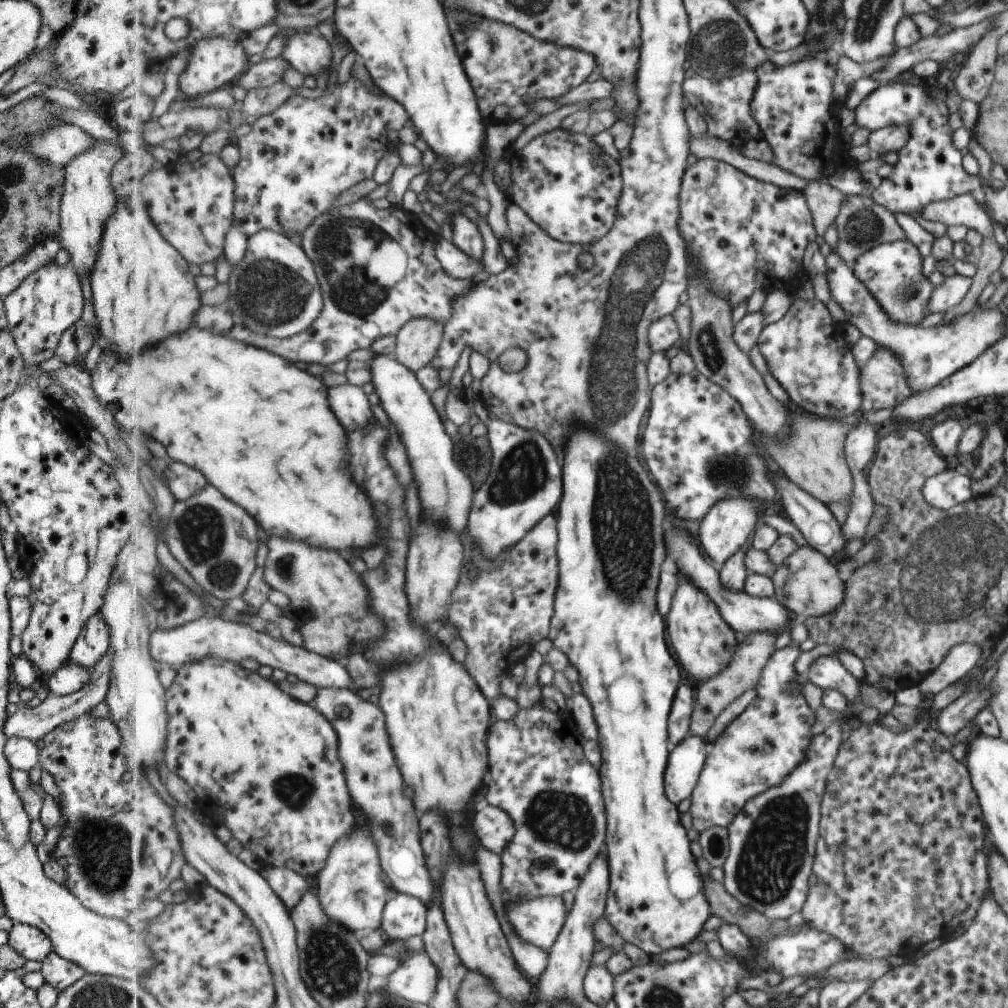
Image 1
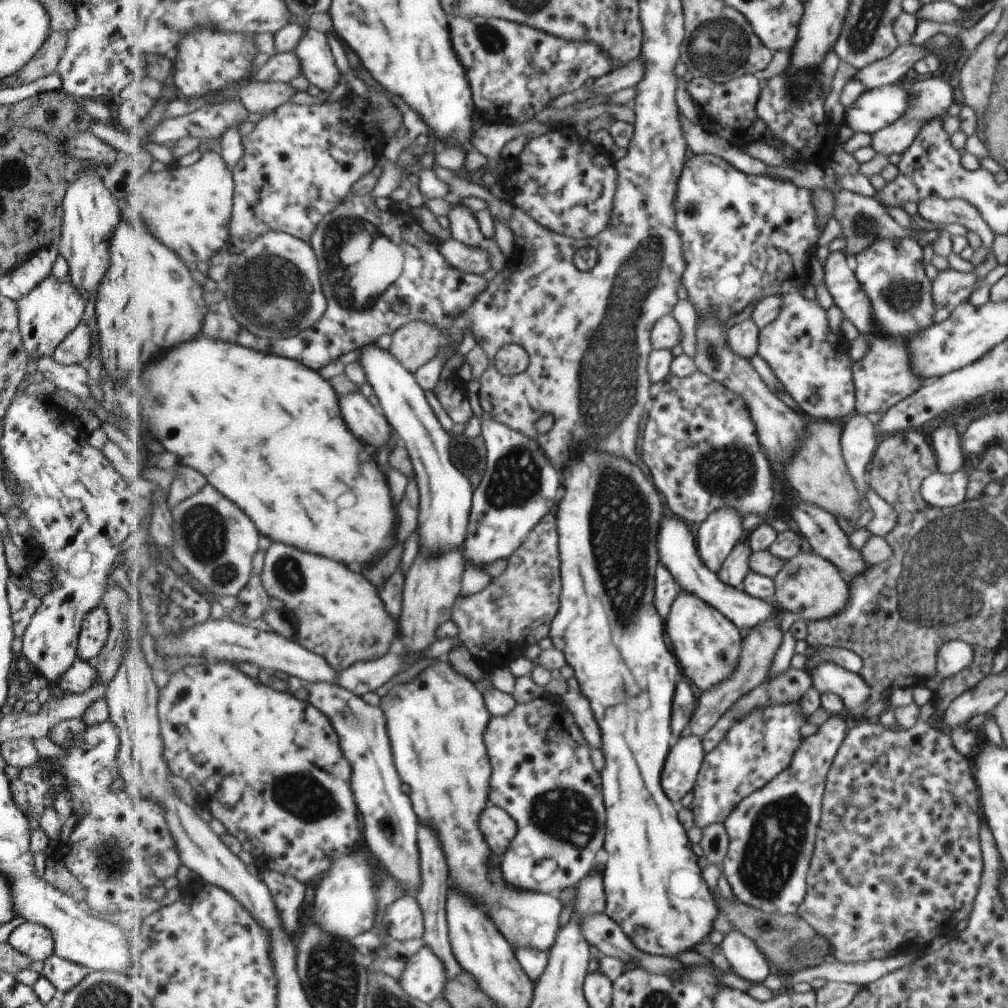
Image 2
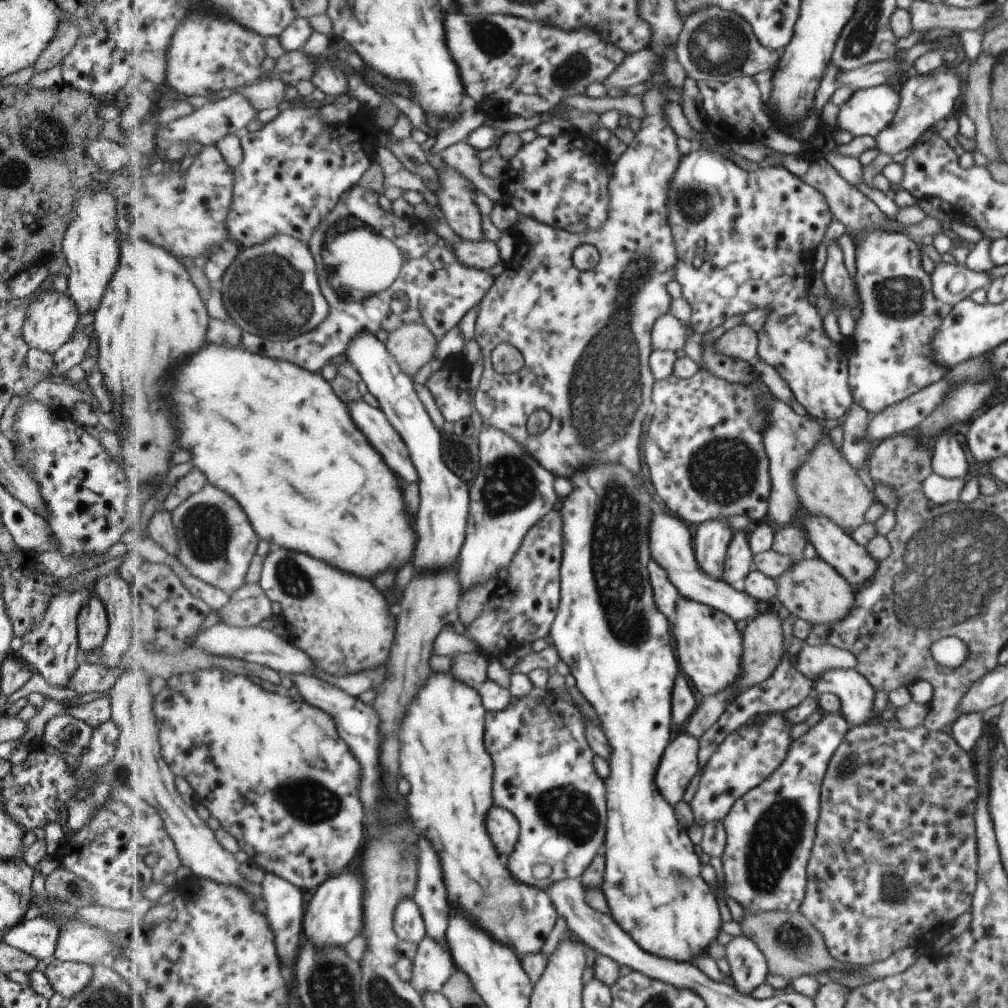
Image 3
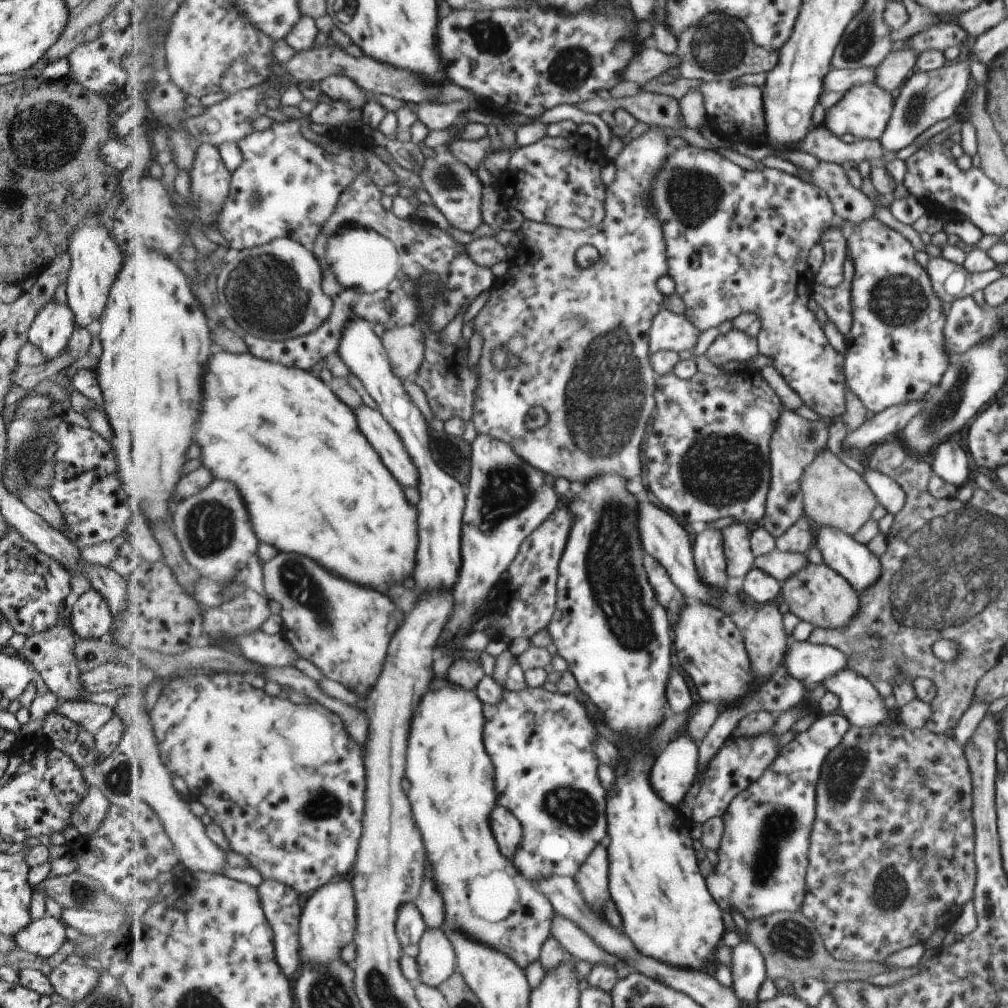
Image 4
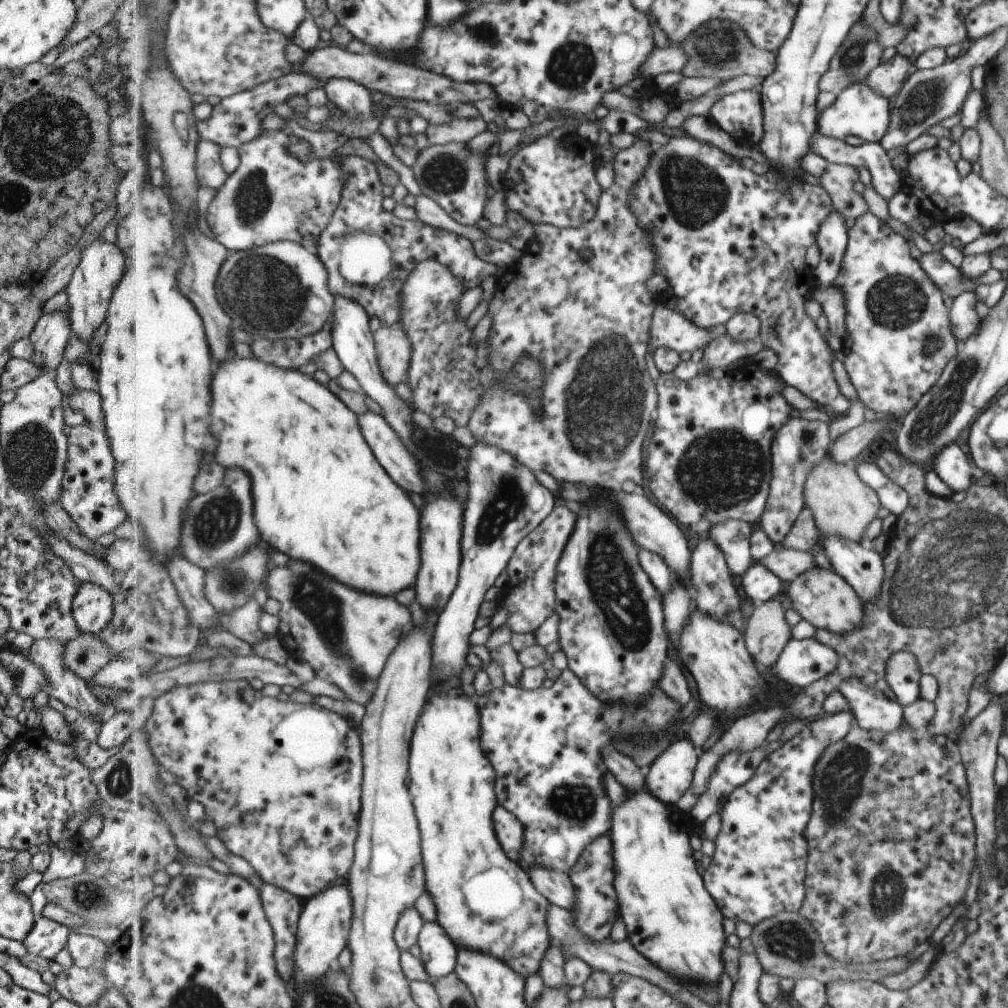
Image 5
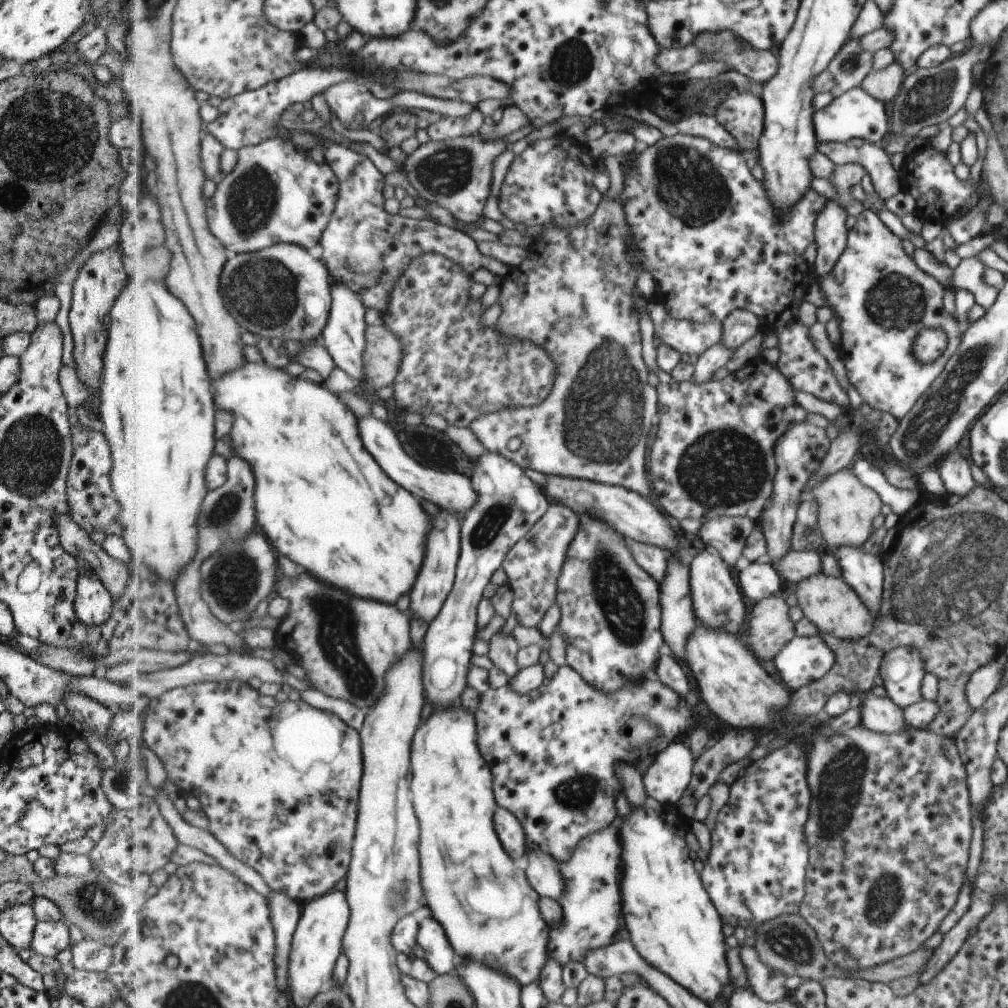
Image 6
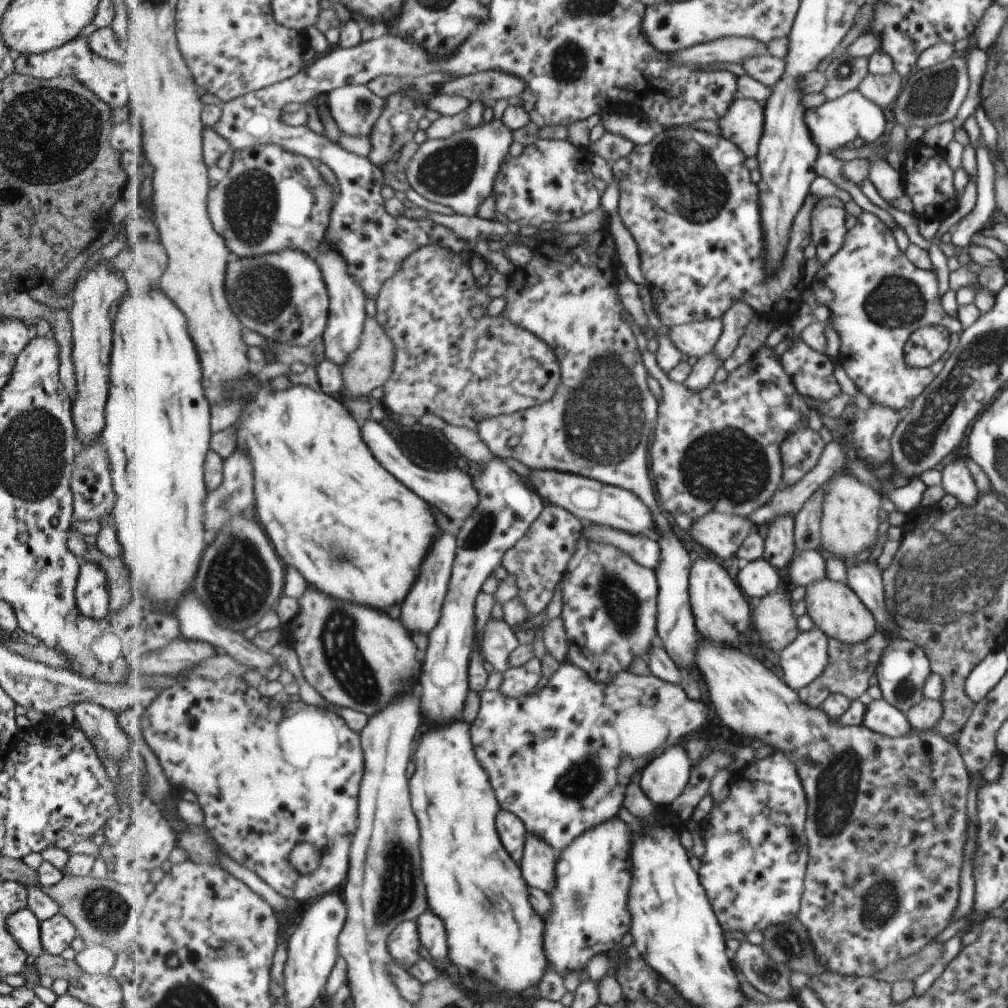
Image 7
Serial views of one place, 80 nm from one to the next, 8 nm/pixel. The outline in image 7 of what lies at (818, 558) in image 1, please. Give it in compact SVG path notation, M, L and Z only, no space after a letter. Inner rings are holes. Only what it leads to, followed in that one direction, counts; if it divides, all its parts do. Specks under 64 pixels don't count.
M827 578L808 584L805 587L805 613L813 621L813 626L841 644L855 645L863 643L875 632L875 623L867 607L859 602L859 597L846 584Z

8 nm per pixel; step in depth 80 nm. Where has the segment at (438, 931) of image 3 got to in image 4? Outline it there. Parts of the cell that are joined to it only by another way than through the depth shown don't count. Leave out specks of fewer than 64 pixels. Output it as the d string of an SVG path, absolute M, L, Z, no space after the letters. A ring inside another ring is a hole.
M430 861L426 864L426 876L421 894L414 903L422 912L429 927L432 929L445 927L446 910L444 900L439 892L438 884L435 882L434 872L431 874Z

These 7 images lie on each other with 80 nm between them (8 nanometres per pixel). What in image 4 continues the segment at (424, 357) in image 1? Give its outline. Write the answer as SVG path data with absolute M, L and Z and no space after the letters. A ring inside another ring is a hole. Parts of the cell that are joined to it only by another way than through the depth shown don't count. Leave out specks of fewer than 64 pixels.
M417 325L386 329L382 341L394 372L405 380L418 374L425 352L424 334Z

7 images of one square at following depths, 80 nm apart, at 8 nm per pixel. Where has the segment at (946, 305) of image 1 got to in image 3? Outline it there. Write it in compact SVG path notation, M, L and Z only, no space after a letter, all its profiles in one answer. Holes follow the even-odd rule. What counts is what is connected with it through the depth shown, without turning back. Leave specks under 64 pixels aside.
M936 262L931 271L931 292L941 304L953 306L969 297L977 288L985 289L992 281L987 273L976 273L957 263Z

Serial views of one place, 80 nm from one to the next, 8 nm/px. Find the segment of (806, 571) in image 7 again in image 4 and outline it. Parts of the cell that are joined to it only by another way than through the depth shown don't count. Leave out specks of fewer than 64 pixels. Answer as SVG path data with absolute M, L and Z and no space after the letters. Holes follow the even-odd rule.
M779 548L768 555L756 557L755 561L755 567L763 569L780 582L785 582L805 566L807 566L805 555L782 551Z

